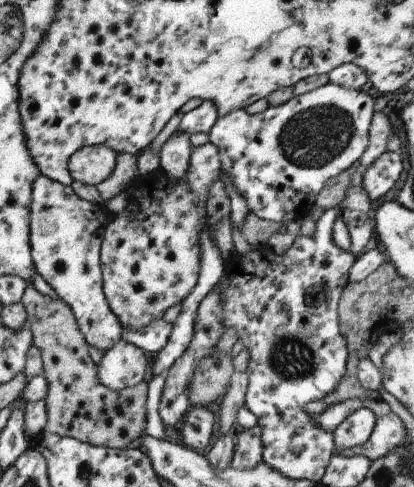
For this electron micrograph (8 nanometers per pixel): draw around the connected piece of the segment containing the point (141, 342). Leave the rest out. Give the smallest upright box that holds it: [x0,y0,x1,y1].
[122,319,174,354]

